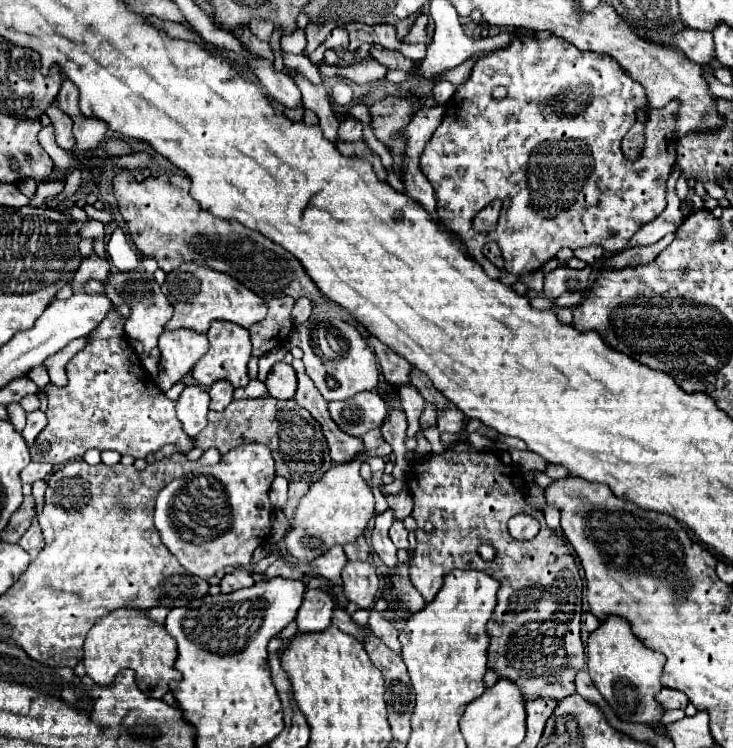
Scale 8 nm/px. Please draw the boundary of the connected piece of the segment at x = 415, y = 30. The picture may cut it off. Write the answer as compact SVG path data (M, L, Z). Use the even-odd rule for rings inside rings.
M421 14L414 26L410 30L410 34L404 38L404 42L406 44L417 44L417 43L424 43L426 45L432 42L433 36L428 36L427 26L429 24L429 19L427 15Z

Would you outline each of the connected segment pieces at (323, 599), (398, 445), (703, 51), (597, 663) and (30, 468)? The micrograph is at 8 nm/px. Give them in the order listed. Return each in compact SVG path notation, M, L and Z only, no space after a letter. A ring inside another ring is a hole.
M306 590L304 602L298 610L296 624L300 632L322 632L330 626L330 618L336 604L322 590Z
M394 408L386 420L382 422L380 426L380 432L382 432L382 438L392 446L394 454L396 454L396 466L394 466L394 478L404 478L406 470L410 468L410 460L408 460L408 450L404 446L404 438L406 438L406 430L408 430L408 420L406 420L406 414L398 408Z
M684 28L678 32L678 36L672 38L672 42L678 44L684 56L696 64L708 64L714 58L714 42L712 42L710 32Z
M608 618L588 638L588 674L616 716L626 722L640 722L648 726L656 726L660 722L664 710L658 708L654 696L662 690L660 676L664 662L666 656L638 642L622 618Z
M30 462L24 470L22 470L22 482L36 482L36 480L44 480L48 478L48 474L52 472L50 464L40 464L40 462Z

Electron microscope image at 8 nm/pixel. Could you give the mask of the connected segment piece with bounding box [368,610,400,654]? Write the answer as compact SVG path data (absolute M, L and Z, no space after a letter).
M372 610L370 620L368 620L368 626L370 626L370 630L372 630L378 638L382 638L382 642L386 642L386 646L390 646L392 650L398 650L398 654L400 654L398 630L396 630L396 626L394 626L392 622L384 620L384 616L382 616L380 612Z

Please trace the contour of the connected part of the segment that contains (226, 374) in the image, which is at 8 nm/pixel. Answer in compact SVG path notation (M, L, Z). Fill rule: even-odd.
M214 322L208 330L208 340L210 340L210 350L206 356L200 358L198 364L194 364L192 376L198 382L198 386L212 386L216 380L228 380L234 388L246 386L250 382L246 366L252 356L252 344L250 344L250 334L242 326L234 326L232 322Z

